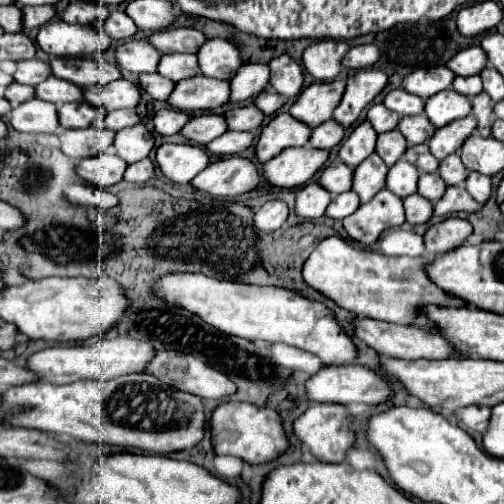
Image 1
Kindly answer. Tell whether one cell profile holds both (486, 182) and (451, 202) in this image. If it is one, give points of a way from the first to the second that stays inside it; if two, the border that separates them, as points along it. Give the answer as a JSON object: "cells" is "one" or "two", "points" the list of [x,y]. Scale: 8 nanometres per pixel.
{"cells":"two","points":[[463,185],[468,190],[468,193],[470,193],[470,195],[476,201],[478,201],[480,205],[483,206]]}

